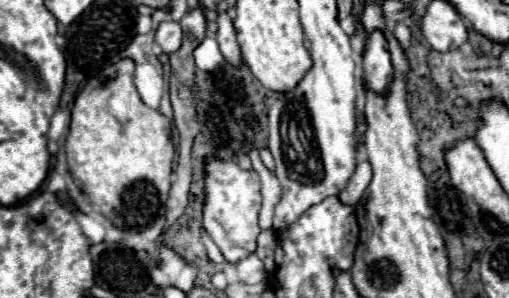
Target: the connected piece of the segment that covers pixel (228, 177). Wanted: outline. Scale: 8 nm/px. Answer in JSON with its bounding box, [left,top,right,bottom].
[202,155,262,263]

